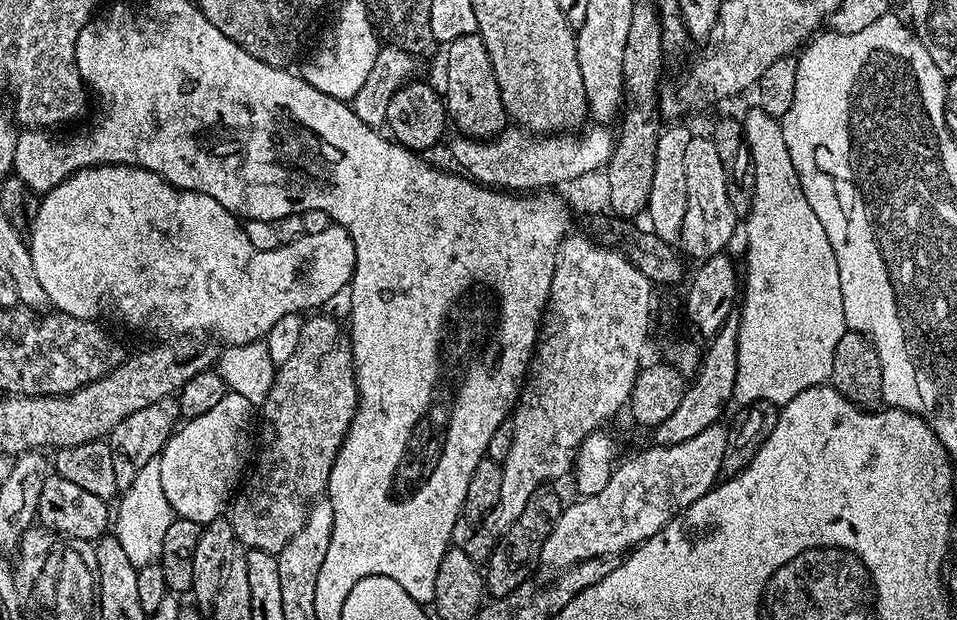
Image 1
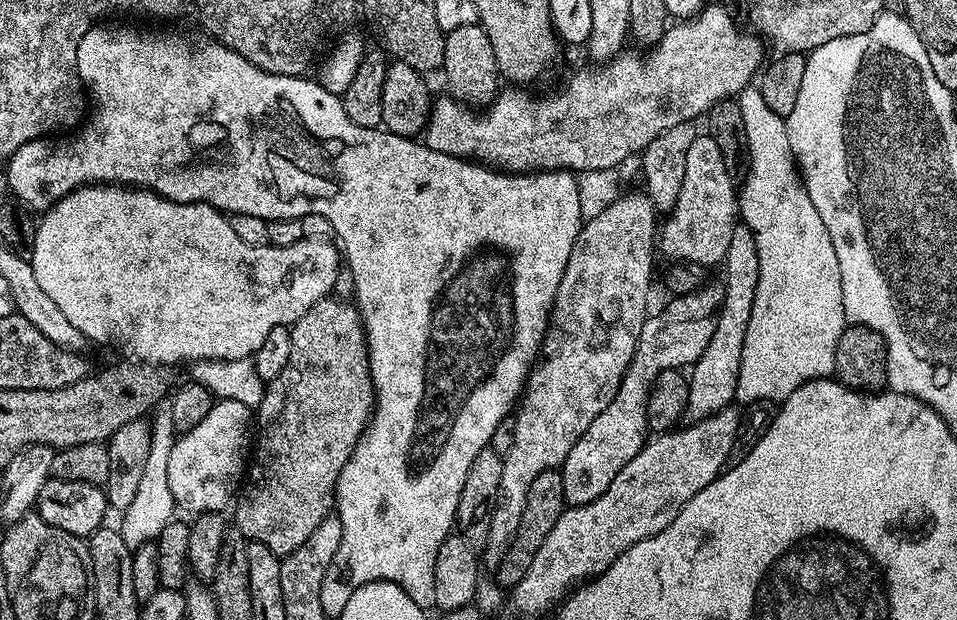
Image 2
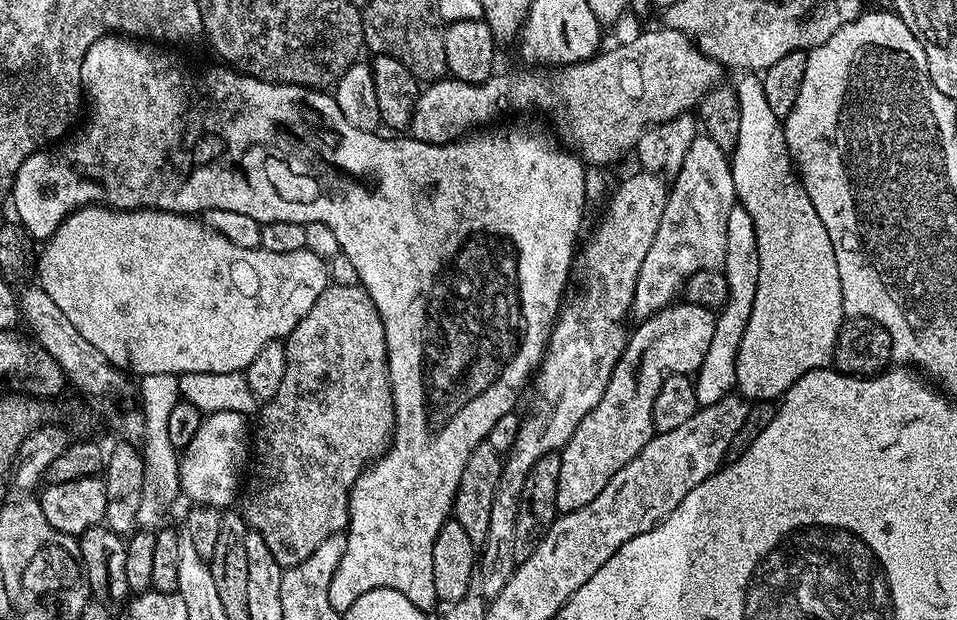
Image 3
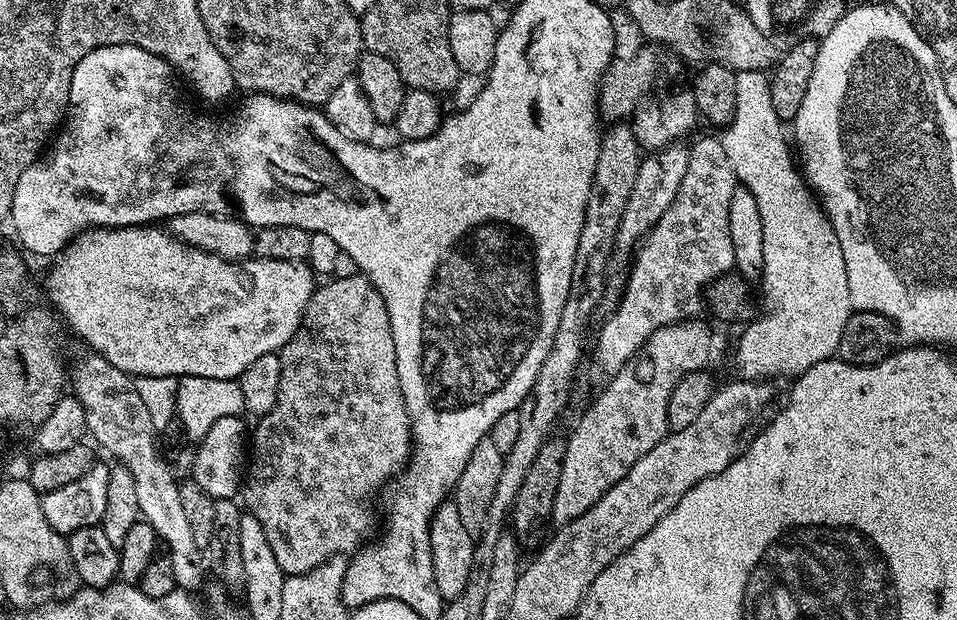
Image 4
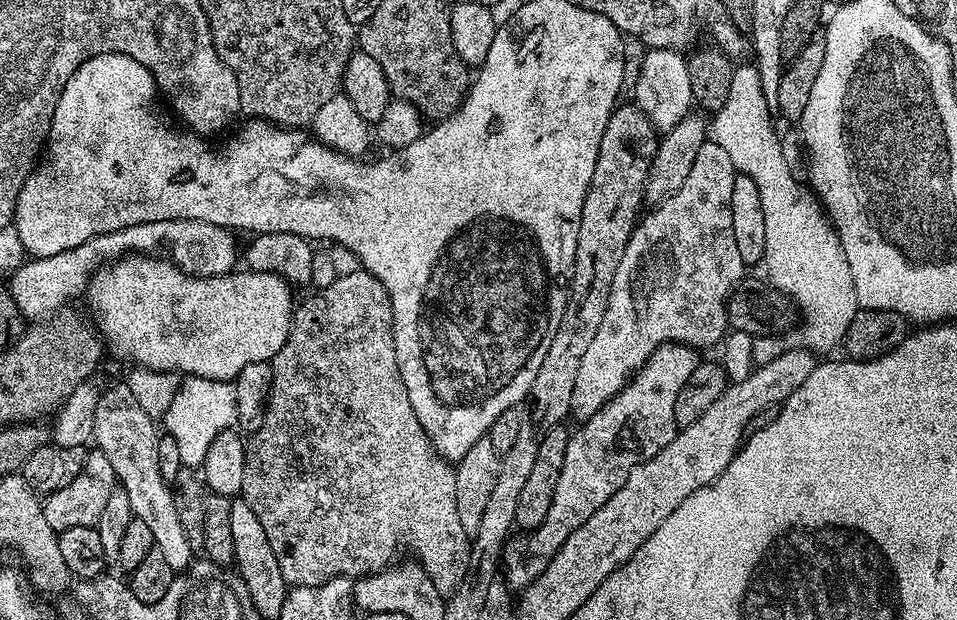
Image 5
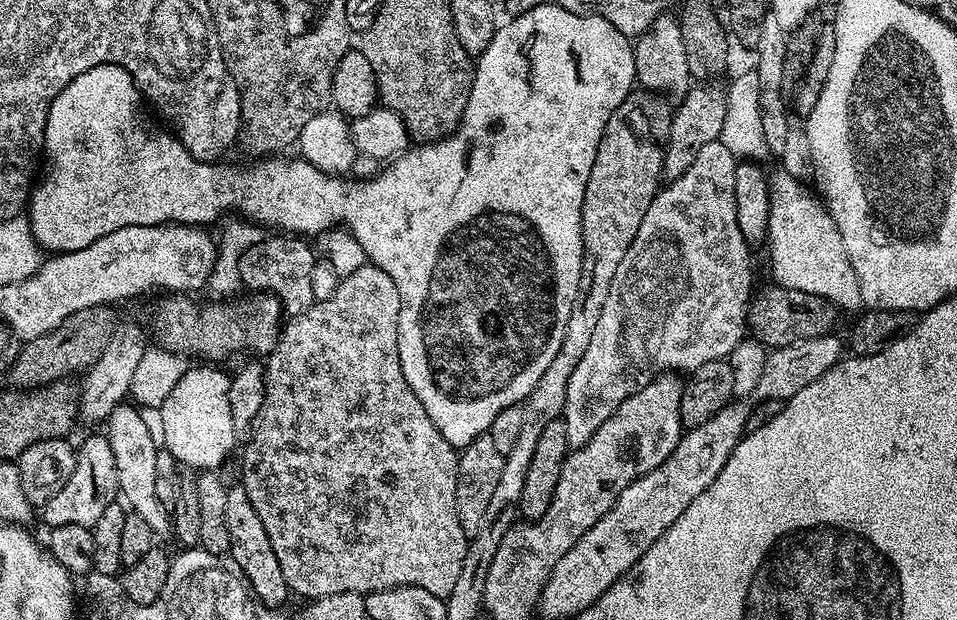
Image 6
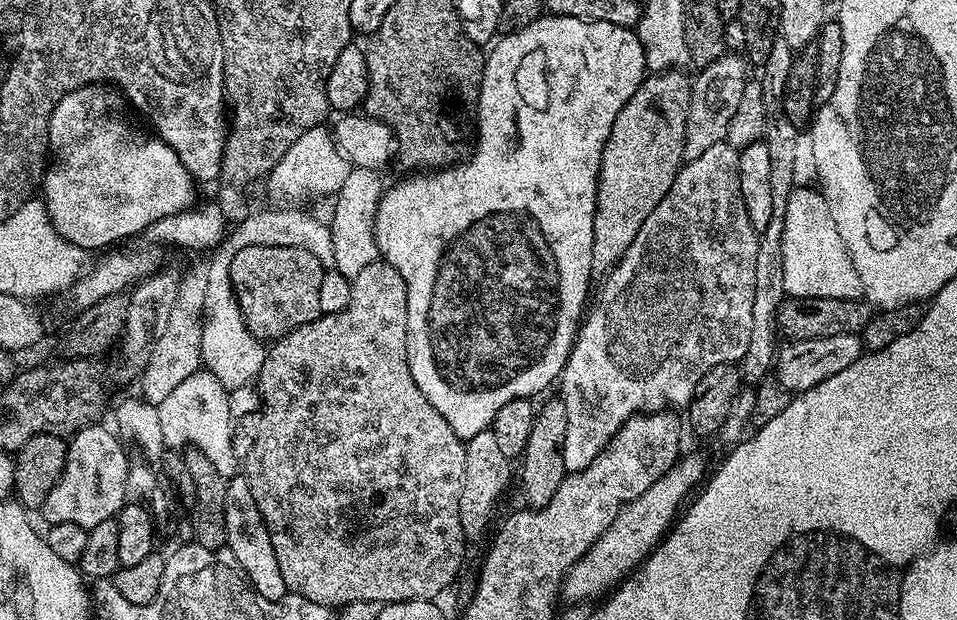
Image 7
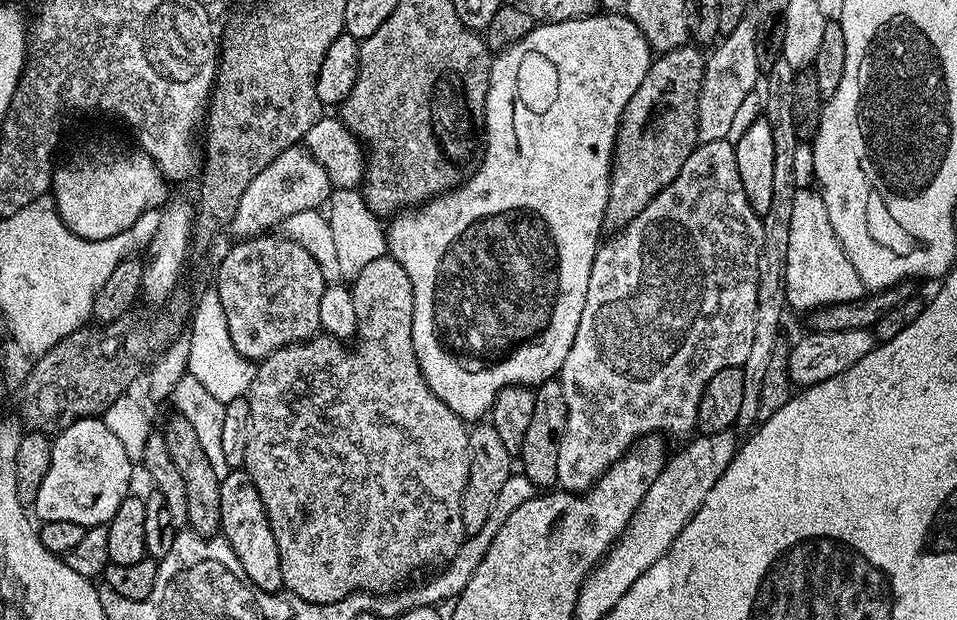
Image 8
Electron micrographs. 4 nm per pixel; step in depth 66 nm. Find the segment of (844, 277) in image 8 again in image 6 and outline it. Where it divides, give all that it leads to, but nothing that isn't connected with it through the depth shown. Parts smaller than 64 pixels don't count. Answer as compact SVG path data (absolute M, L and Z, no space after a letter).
M772 172L769 186L769 228L767 243L772 243L772 276L781 288L802 290L810 296L820 296L836 305L837 309L852 308L861 303L858 278L854 274L854 266L850 266L850 258L846 254L846 246L842 246L842 234L838 234L838 226L834 218L830 218L828 208L811 187L808 188L800 180L795 180L788 172Z

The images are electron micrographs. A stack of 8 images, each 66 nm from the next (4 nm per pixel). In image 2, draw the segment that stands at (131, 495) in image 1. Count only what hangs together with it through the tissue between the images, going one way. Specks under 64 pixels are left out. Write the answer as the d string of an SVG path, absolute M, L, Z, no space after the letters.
M157 407L150 423L152 425L150 454L146 458L146 466L134 502L130 502L128 509L119 517L120 524L118 523L118 530L122 534L122 538L133 550L155 542L162 534L162 530L166 530L166 526L178 512L174 494L170 494L170 474L166 474L166 470L170 466L170 450L174 443L172 419L168 407Z

